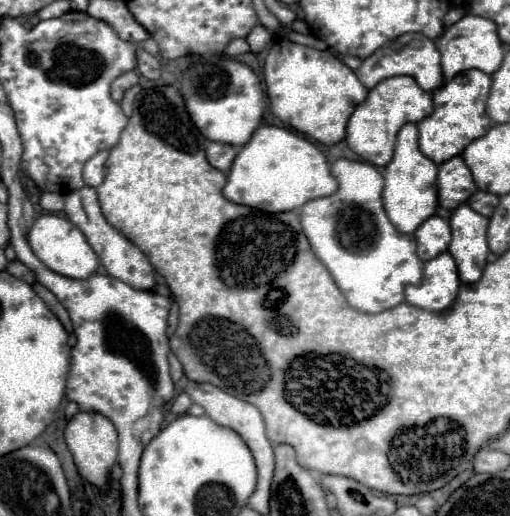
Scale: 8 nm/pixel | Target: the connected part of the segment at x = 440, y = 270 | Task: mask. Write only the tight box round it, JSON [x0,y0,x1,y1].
[405,251,459,311]

